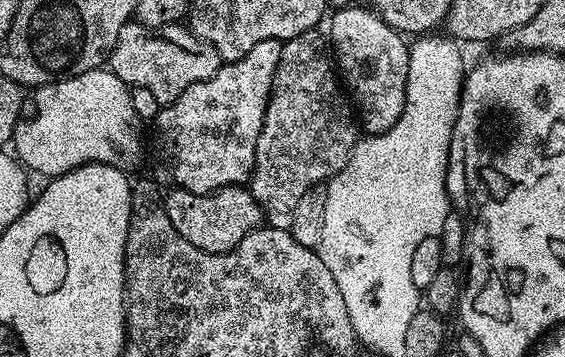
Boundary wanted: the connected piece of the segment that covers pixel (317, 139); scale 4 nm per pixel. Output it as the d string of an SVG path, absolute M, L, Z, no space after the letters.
M319 29L308 30L283 43L282 56L278 60L272 91L268 97L262 132L258 136L250 189L254 200L260 206L263 221L279 230L290 228L294 220L294 208L298 205L300 197L306 196L310 188L327 183L329 178L333 178L342 168L346 168L350 152L354 152L358 141L357 115L338 81L338 74L330 57L329 43L325 35L323 38L320 33Z

